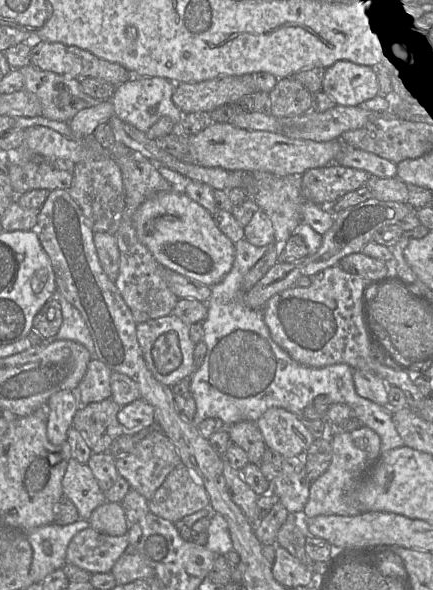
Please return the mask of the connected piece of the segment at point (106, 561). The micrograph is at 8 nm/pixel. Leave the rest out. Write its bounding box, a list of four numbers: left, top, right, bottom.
[66,527,129,574]

